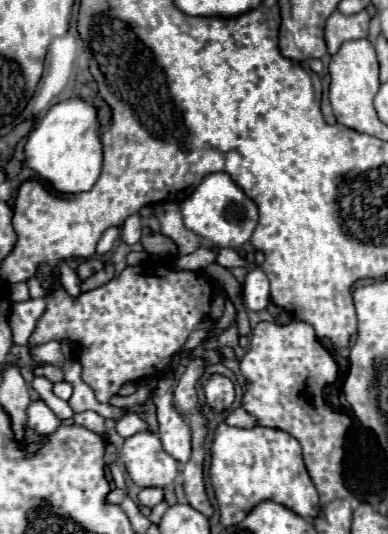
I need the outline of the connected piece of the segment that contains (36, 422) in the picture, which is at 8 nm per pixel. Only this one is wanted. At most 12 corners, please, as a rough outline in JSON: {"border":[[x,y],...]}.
{"border":[[42,399],[30,401],[26,425],[50,435],[62,421]]}

